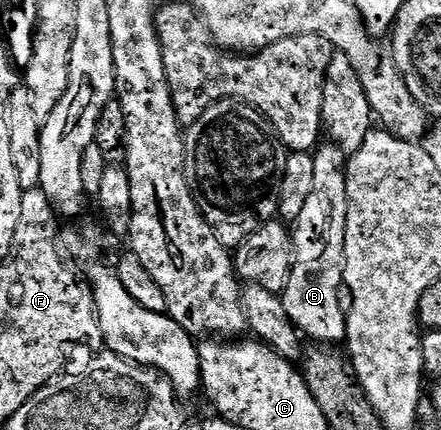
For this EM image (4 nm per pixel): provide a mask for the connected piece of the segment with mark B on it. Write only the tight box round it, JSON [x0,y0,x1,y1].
[282,147,347,343]

